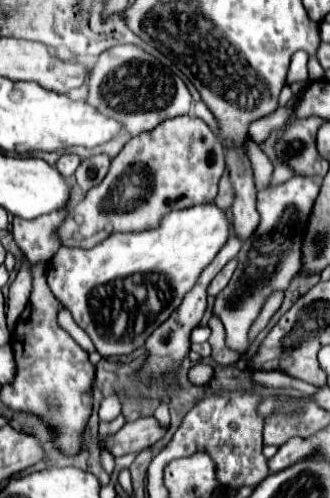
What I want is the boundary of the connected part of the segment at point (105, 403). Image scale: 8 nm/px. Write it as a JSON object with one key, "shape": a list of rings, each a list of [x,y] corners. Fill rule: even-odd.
{"shape":[[[111,395],[111,397],[105,397],[101,401],[101,407],[99,407],[99,421],[111,421],[115,419],[117,415],[121,413],[121,399],[119,395]]]}

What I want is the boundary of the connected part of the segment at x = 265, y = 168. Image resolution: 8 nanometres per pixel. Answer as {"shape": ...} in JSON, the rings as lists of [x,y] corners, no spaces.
{"shape":[[[247,141],[245,149],[247,149],[247,155],[249,155],[251,163],[253,163],[253,173],[255,173],[257,189],[261,191],[261,189],[265,189],[269,185],[269,179],[271,179],[271,173],[273,173],[273,165],[267,159],[267,155],[253,141]]]}

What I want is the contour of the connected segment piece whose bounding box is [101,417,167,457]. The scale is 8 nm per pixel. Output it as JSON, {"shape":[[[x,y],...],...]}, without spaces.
{"shape":[[[143,417],[131,423],[125,423],[115,435],[105,437],[101,445],[111,451],[113,457],[121,457],[127,453],[141,453],[151,447],[165,435],[165,427],[155,417]]]}

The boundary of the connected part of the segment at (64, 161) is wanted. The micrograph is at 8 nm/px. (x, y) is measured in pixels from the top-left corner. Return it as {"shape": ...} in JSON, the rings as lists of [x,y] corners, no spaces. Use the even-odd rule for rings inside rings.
{"shape":[[[65,153],[65,155],[61,155],[59,159],[57,159],[57,163],[55,163],[55,167],[57,167],[57,171],[63,175],[63,177],[73,177],[73,173],[75,173],[75,169],[77,169],[77,165],[81,163],[81,159],[77,157],[77,155],[69,155],[69,153]]]}

